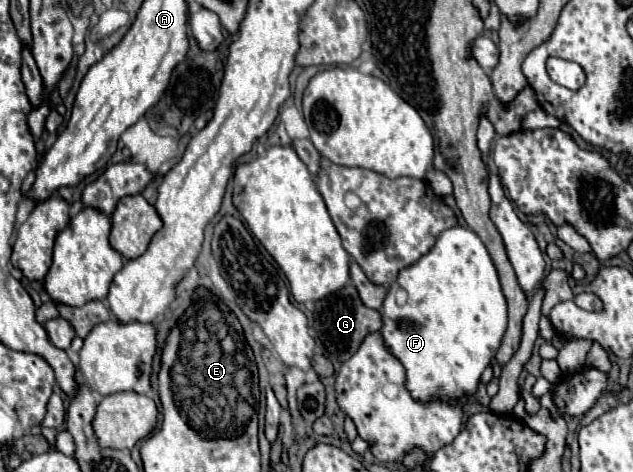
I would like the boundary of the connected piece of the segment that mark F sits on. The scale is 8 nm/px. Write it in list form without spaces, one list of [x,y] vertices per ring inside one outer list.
[[[454,226],[454,228],[444,230],[438,236],[434,248],[428,254],[424,254],[412,266],[404,268],[400,272],[398,280],[389,288],[384,299],[384,306],[382,306],[382,330],[380,330],[382,340],[384,340],[386,348],[392,352],[392,356],[398,358],[402,362],[402,366],[406,368],[406,388],[408,388],[408,392],[412,394],[414,400],[418,400],[422,404],[428,404],[432,400],[444,400],[446,404],[454,404],[458,400],[466,400],[466,398],[474,396],[478,392],[480,376],[482,376],[484,368],[490,364],[492,356],[496,354],[496,350],[500,346],[504,330],[506,330],[506,298],[502,294],[502,288],[500,288],[500,282],[498,282],[498,274],[496,274],[496,268],[492,264],[492,258],[488,254],[486,246],[482,244],[482,240],[478,238],[478,234],[474,234],[470,228],[462,228],[462,226]]]

